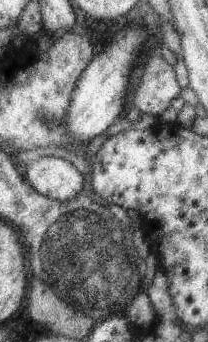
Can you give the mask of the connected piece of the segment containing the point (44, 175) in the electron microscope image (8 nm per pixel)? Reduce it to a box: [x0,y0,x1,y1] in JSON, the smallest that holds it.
[24,158,84,202]

